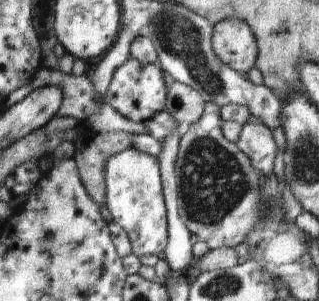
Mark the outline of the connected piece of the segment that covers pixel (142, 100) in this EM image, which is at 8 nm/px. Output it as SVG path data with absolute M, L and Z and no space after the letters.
M130 57L115 71L106 92L105 102L121 113L122 117L143 124L153 120L157 113L164 110L168 90L170 89L164 81L164 72L161 67L154 64L142 65L137 59Z

